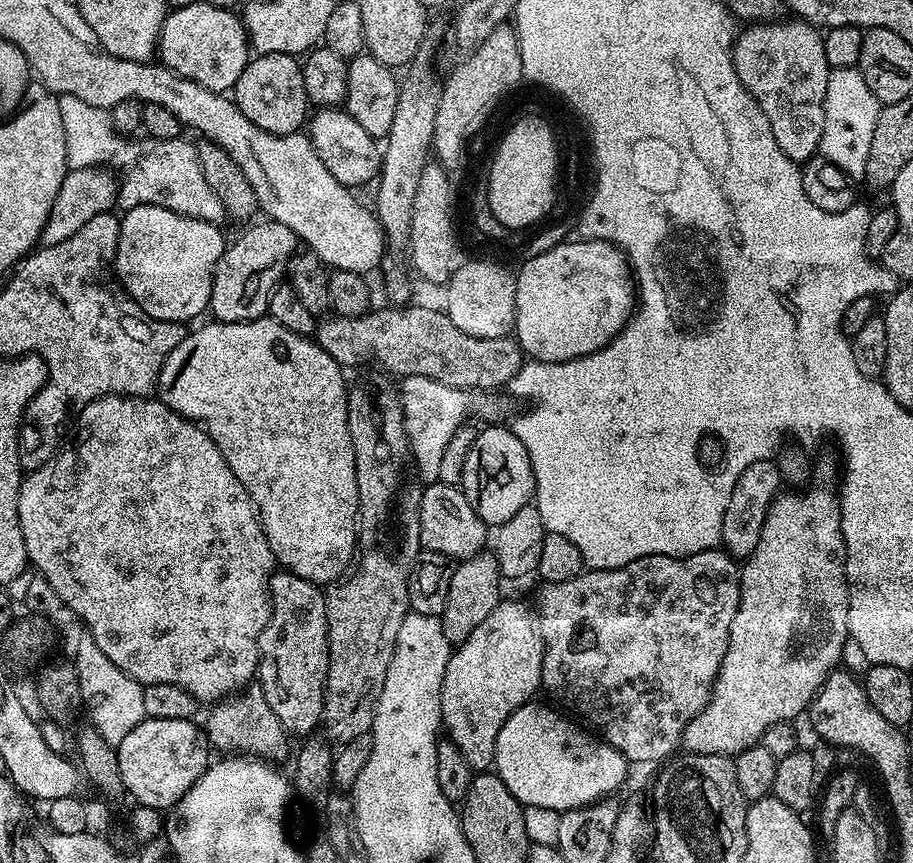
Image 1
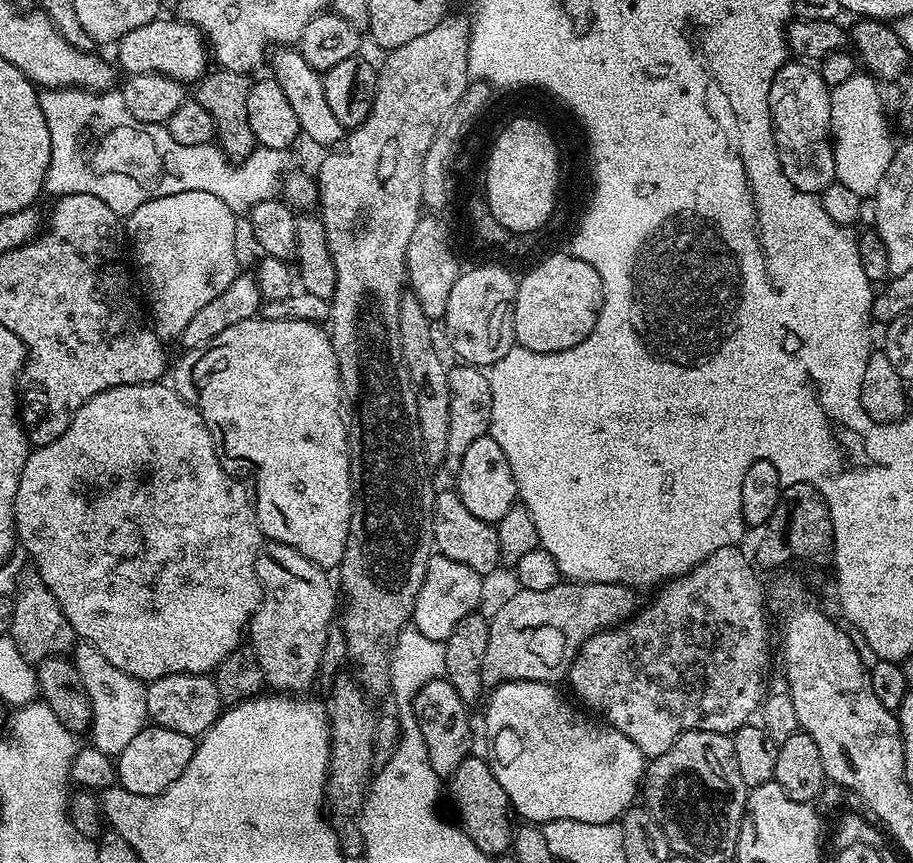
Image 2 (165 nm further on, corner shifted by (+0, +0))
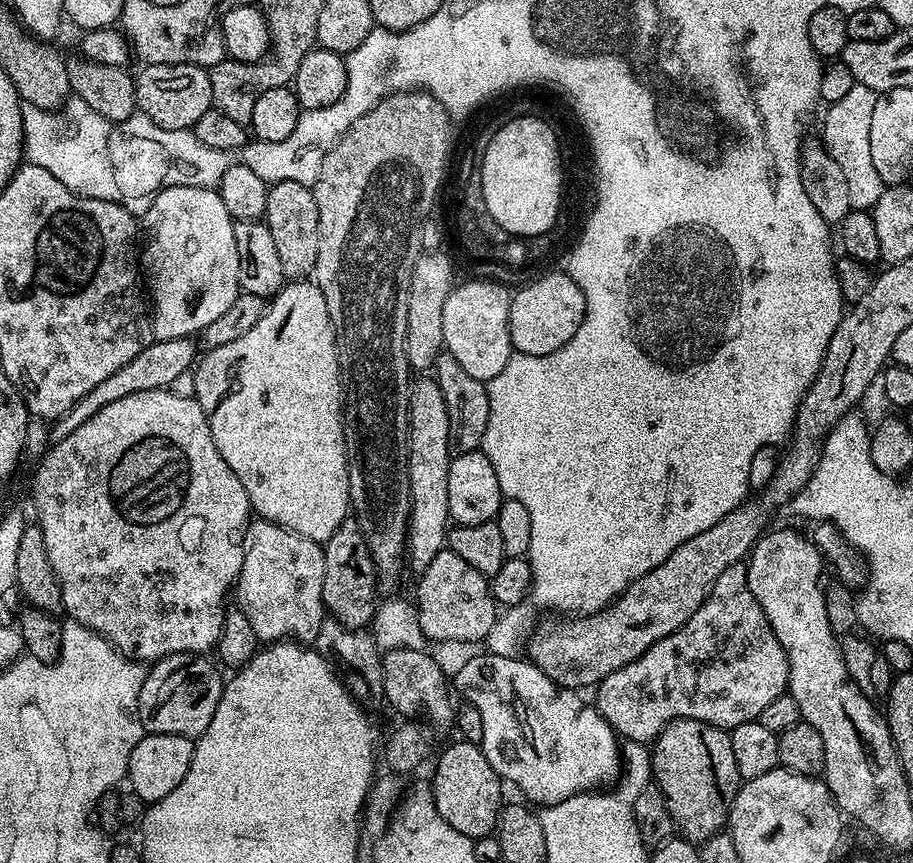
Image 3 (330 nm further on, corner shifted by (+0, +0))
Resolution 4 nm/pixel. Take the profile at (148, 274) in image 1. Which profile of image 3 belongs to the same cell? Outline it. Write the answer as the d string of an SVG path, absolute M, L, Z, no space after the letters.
M163 188L151 197L148 209L142 213L142 236L142 276L150 297L150 319L155 339L195 337L203 328L210 326L214 318L222 315L229 308L230 302L234 302L234 298L240 295L234 221L216 188Z

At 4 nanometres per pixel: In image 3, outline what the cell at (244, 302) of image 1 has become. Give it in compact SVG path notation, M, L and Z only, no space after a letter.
M183 336L169 340L153 339L152 343L147 344L136 357L130 358L130 362L126 362L126 366L114 370L114 374L110 374L110 378L106 378L106 382L98 382L98 386L94 386L94 390L90 390L90 394L82 394L82 398L78 398L78 402L74 402L74 406L70 406L66 415L51 425L51 439L58 441L66 438L66 434L74 434L74 430L78 430L78 426L82 426L82 422L94 418L94 414L98 414L98 410L102 410L102 406L106 406L110 402L118 402L118 398L126 398L126 394L138 394L142 390L158 390L159 388L169 389L174 378L178 374L182 374L183 371L191 369L197 360L198 344L193 337Z

